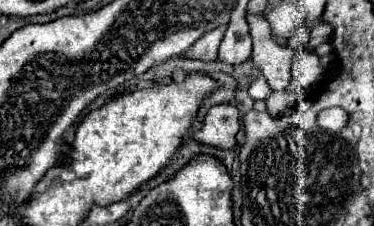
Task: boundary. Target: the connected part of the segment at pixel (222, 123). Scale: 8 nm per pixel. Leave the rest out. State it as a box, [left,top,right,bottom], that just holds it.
[195,105,241,149]

